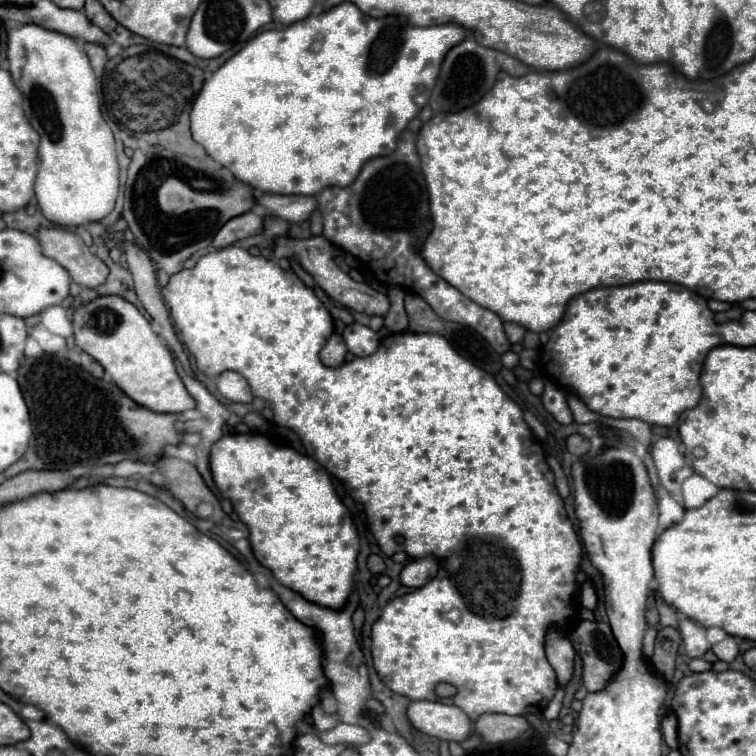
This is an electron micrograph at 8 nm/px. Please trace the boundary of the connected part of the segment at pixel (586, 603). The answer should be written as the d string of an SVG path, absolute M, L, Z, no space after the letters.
M589 581L583 585L581 603L583 603L583 607L587 607L587 609L595 609L595 605L597 605L597 595L595 595L595 589L593 589L593 585L591 585Z

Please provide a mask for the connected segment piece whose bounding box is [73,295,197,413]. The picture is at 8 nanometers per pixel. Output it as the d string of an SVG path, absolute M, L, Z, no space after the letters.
M117 295L97 297L73 313L73 327L77 347L99 361L105 373L135 403L157 413L183 413L187 409L195 409L197 403L177 375L171 351L159 339L159 335L153 333L149 321L135 305Z

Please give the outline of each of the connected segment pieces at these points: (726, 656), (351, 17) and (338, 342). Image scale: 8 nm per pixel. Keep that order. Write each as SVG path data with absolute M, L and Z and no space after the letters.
M727 637L727 639L723 639L721 643L715 643L711 651L717 655L717 659L721 659L721 661L725 661L725 663L731 663L731 661L737 657L739 647L737 647L737 641L735 641L733 637Z
M339 3L329 7L319 15L311 15L299 23L293 23L281 31L261 31L257 33L239 53L235 53L225 65L221 65L209 81L203 83L201 93L197 95L193 109L191 109L191 133L193 139L205 147L205 151L223 167L227 167L239 181L253 185L259 191L273 191L283 195L317 195L321 189L337 185L345 187L351 185L361 171L361 167L373 157L385 157L395 151L397 135L407 127L407 123L427 105L431 89L439 77L441 61L445 53L461 43L469 31L461 25L435 25L435 27L413 27L403 17L387 15L385 19L375 19L359 11L353 3Z
M331 335L331 339L327 341L327 345L323 347L321 351L321 361L323 365L327 367L339 367L343 361L345 361L345 355L347 355L347 345L343 341L341 335Z

